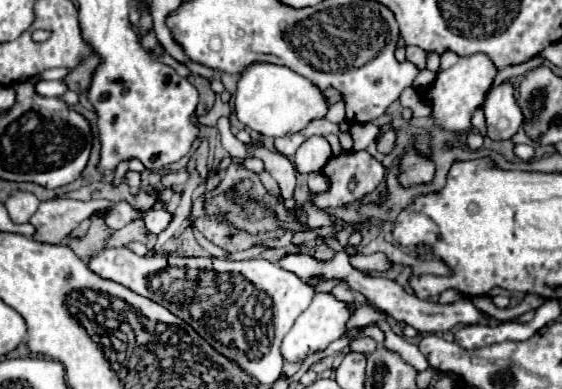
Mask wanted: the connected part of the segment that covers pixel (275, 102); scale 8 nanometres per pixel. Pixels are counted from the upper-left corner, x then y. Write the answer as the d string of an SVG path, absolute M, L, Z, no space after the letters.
M253 64L241 74L241 80L237 84L235 114L245 126L263 136L277 138L301 132L301 128L305 128L309 122L325 118L327 112L329 102L321 88L285 66Z

